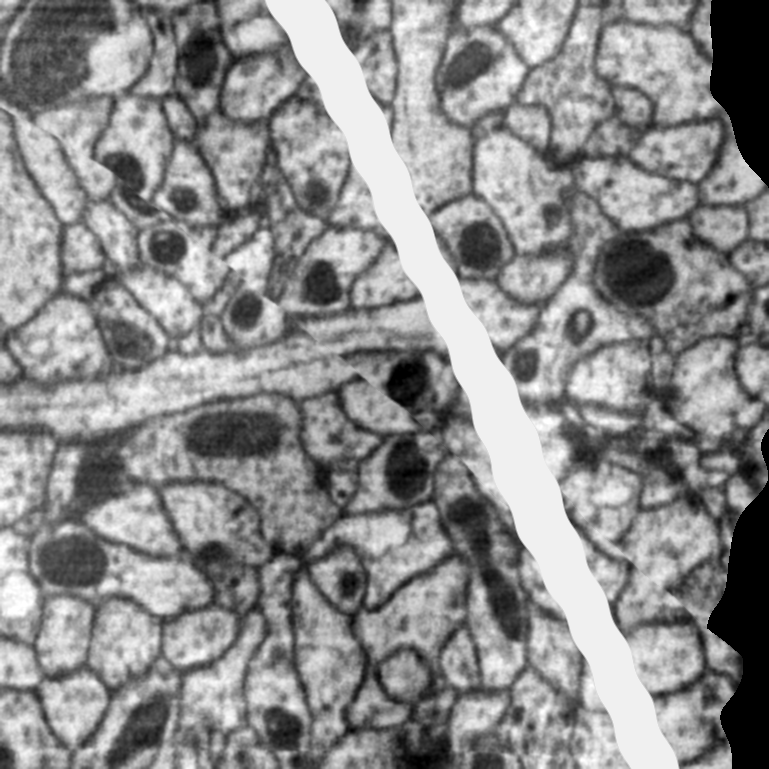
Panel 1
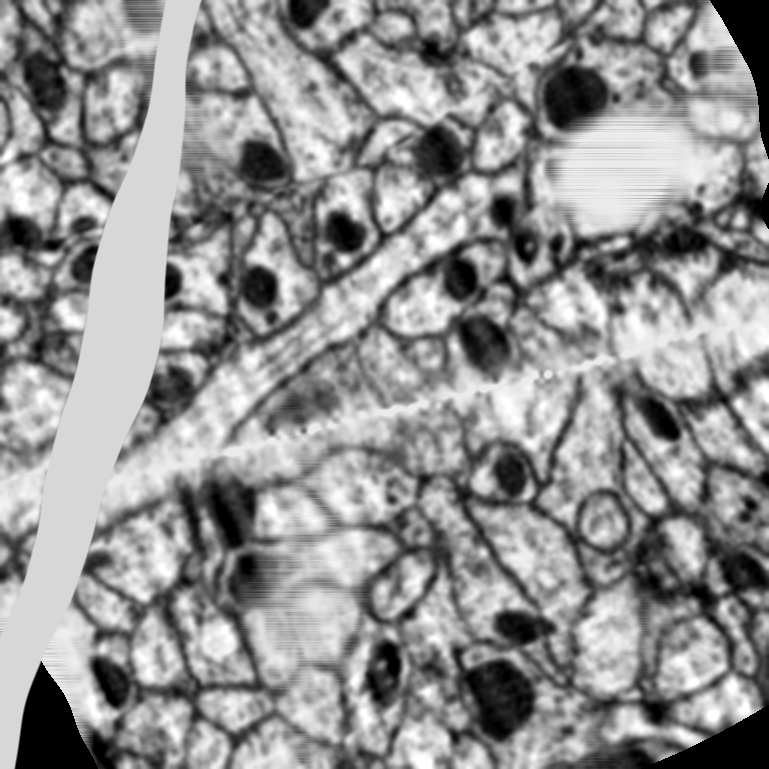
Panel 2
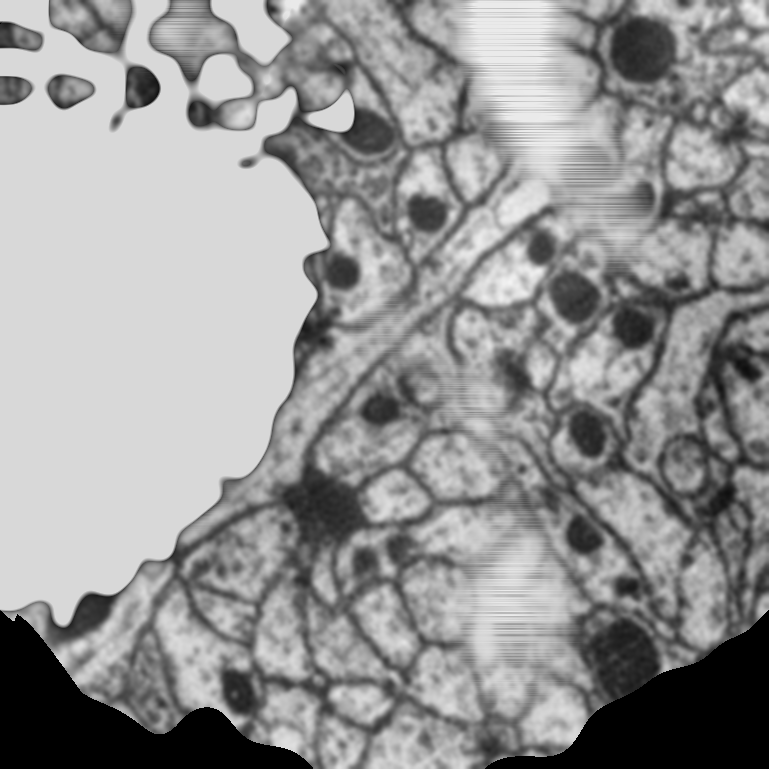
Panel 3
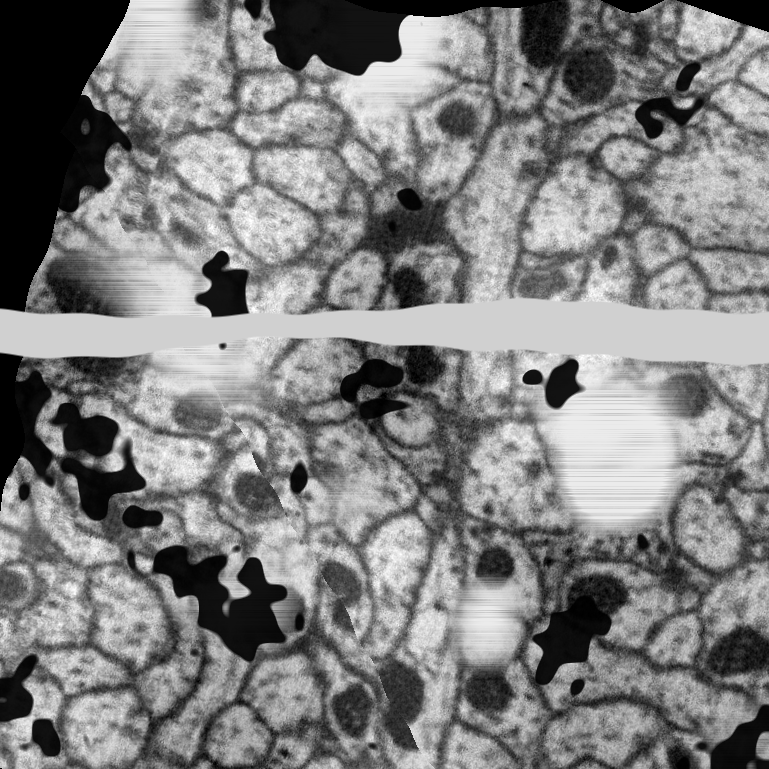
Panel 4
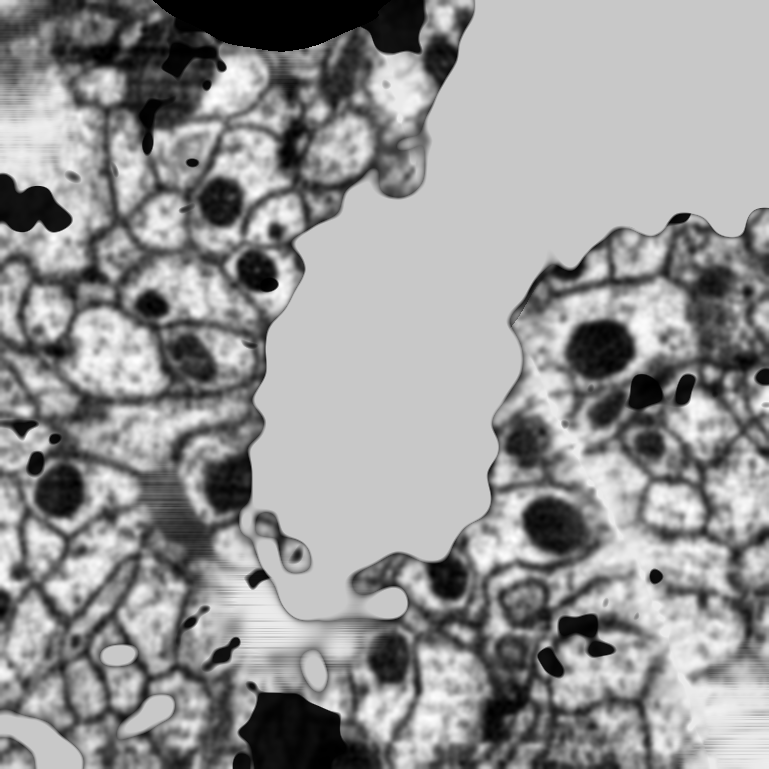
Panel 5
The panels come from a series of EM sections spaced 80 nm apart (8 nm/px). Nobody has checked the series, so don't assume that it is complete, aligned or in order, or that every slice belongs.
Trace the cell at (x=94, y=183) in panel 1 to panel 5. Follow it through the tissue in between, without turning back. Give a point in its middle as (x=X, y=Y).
(x=182, y=154)

